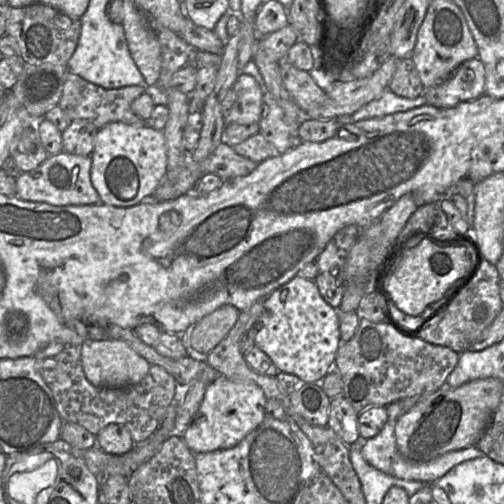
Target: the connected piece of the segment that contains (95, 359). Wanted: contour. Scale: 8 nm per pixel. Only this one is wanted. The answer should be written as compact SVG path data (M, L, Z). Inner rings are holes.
M118 339L87 340L81 344L81 360L87 380L95 387L126 388L142 381L150 369L148 361Z

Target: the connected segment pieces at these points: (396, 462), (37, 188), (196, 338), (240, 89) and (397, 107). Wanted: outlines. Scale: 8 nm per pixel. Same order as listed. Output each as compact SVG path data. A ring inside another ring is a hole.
M388 421L378 435L376 435L372 439L366 440L366 444L362 448L361 454L366 460L366 462L369 463L372 467L398 479L406 481L418 481L430 484L442 478L455 466L465 461L476 459L485 455L476 446L472 446L462 450L456 450L446 453L428 463L413 464L411 462L406 461L397 448L395 438L395 427L396 421Z
M60 152L50 155L29 172L16 178L16 196L27 201L46 202L55 206L91 205L101 202L97 190L91 182L91 156L81 156Z
M222 305L199 320L188 333L179 335L190 357L205 357L230 332L238 321L240 311L230 305Z
M240 73L233 86L235 101L225 123L250 124L261 119L264 88L251 75Z
M386 89L379 97L372 100L351 115L351 121L358 122L364 119L379 118L397 112L405 112L427 104L425 96L415 99L397 96Z

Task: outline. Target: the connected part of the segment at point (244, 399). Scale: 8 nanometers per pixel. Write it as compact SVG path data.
M219 374L207 386L199 409L183 430L182 437L193 453L233 448L263 422L266 401L263 390L256 384L233 381Z

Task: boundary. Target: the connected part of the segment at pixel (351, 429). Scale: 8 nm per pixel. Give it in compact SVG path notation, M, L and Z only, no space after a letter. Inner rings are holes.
M341 395L331 399L328 427L347 446L355 443L360 437L358 431L358 415L344 396Z

